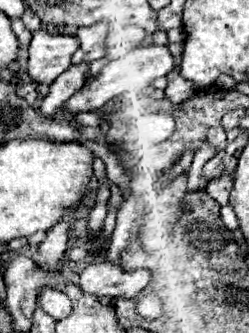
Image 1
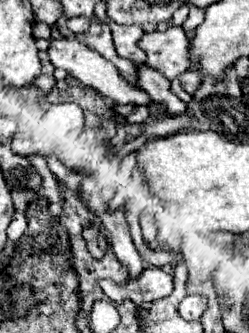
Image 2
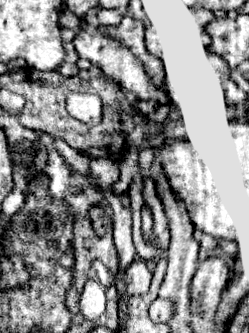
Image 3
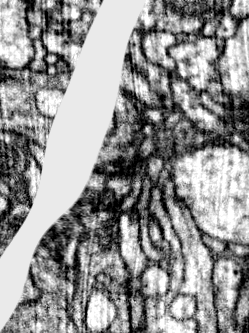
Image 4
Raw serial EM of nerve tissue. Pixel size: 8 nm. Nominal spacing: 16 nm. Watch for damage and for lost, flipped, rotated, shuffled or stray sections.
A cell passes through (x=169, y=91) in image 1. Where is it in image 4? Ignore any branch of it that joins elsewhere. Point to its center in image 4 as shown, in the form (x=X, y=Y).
(x=38, y=64)

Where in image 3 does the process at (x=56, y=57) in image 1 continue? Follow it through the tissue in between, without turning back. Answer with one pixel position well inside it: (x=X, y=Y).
(x=233, y=38)

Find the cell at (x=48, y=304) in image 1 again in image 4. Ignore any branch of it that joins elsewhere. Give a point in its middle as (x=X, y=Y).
(x=184, y=307)

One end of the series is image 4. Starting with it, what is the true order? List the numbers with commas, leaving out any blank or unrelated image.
4, 3, 2, 1

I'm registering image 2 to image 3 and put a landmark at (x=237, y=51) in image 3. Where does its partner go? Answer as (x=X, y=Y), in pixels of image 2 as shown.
(x=172, y=64)

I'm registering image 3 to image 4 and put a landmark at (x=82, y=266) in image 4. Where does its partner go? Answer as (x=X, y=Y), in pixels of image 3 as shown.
(x=77, y=251)

